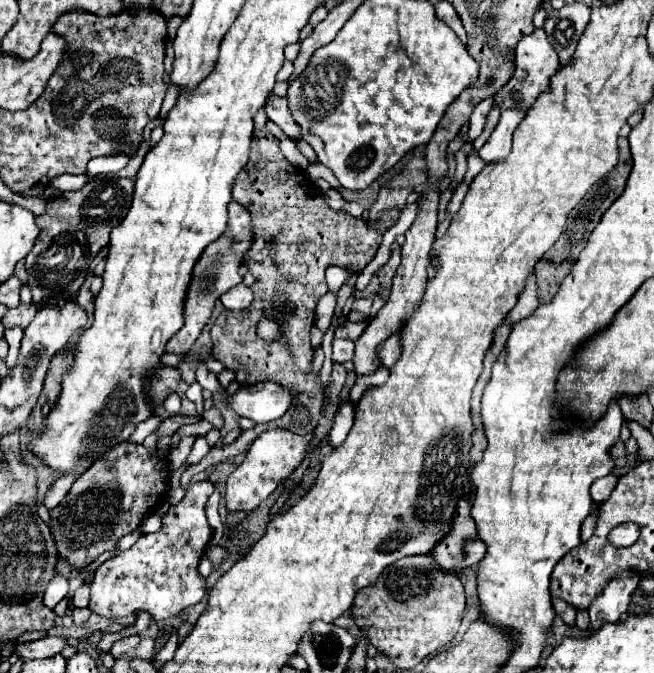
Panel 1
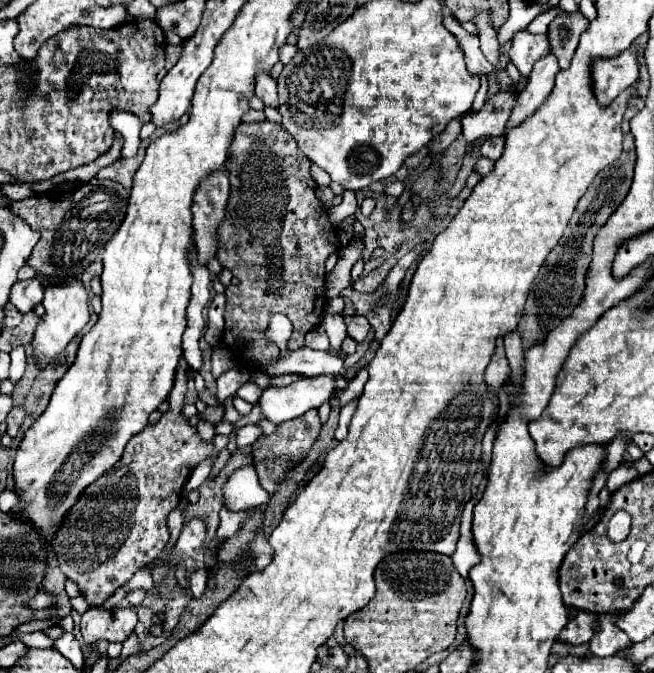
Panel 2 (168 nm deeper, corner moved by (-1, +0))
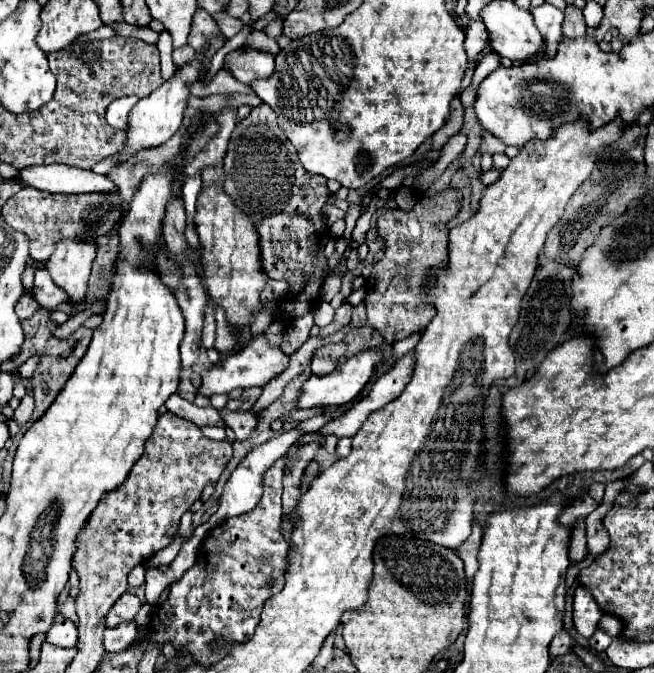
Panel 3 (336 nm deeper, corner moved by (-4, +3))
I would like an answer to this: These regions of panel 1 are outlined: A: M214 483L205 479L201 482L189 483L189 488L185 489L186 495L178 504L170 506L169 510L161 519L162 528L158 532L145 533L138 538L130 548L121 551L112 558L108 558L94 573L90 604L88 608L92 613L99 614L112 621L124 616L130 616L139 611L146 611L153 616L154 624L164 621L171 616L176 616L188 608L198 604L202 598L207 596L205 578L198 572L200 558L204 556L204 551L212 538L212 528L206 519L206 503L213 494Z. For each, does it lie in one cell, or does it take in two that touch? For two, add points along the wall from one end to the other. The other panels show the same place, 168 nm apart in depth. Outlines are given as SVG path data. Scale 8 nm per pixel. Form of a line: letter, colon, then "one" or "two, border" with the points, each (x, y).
A: one

